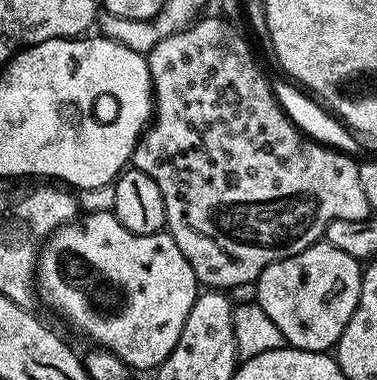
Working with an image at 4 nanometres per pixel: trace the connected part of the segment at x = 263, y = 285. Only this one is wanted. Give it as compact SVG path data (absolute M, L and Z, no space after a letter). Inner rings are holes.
M317 242L290 258L266 266L254 281L255 303L270 314L274 326L282 330L291 347L307 352L328 352L335 349L342 330L346 330L346 322L350 322L358 306L361 275L361 261L350 258L350 254L338 250L338 246Z

